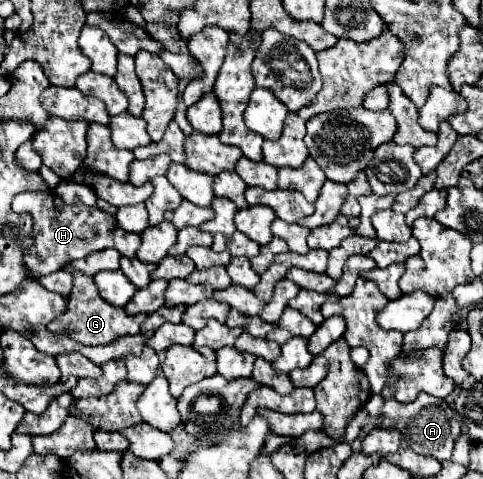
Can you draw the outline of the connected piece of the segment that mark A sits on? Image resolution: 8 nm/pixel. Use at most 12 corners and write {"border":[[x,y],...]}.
{"border":[[431,395],[387,399],[379,425],[419,455],[451,457],[463,433],[453,409]]}

